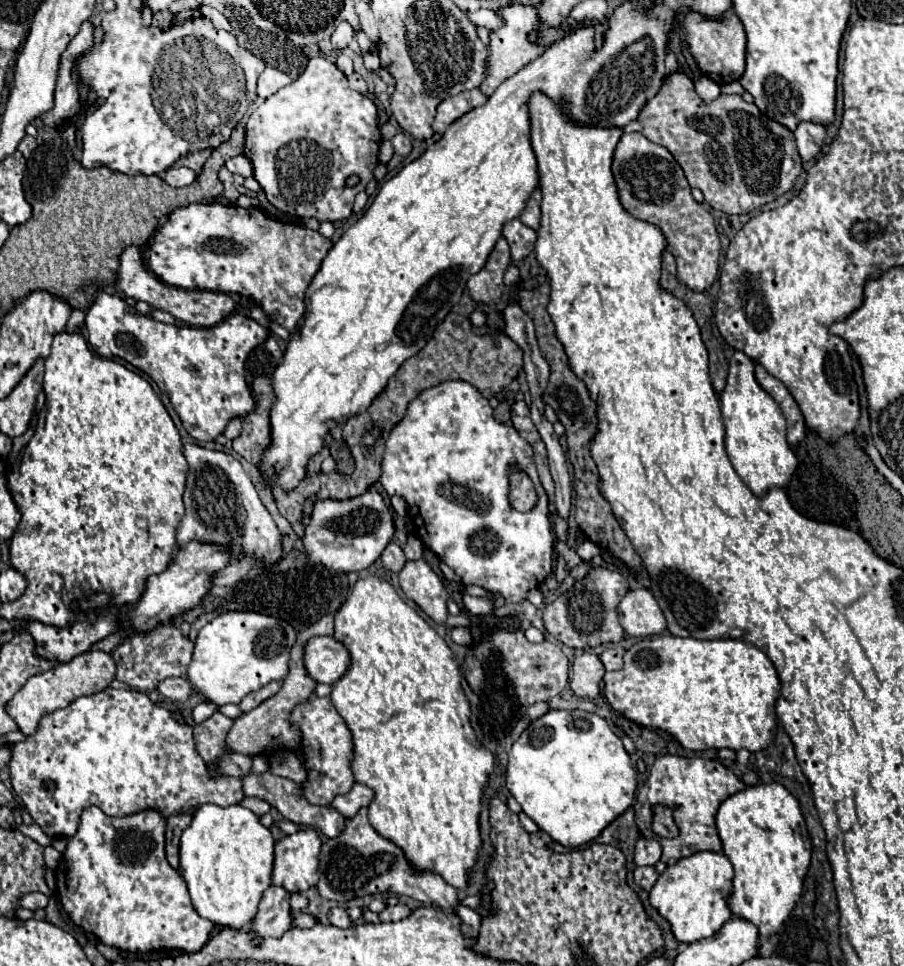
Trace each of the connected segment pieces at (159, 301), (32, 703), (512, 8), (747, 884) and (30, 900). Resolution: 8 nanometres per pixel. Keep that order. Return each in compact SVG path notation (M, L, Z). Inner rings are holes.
M128 246L122 256L120 256L120 266L116 270L116 282L114 282L114 290L122 292L124 296L134 298L136 302L148 302L152 308L164 310L168 314L172 314L176 320L190 324L190 326L198 326L198 328L206 328L206 326L214 326L218 322L222 322L226 316L230 316L234 312L234 300L224 294L224 292L208 292L208 290L182 290L182 288L174 288L168 286L164 282L160 282L154 274L150 274L142 262L140 256L140 248L138 246Z
M84 652L76 658L72 658L68 664L58 664L58 666L50 668L48 672L32 676L14 694L14 698L6 704L6 712L16 720L18 730L24 736L30 736L36 732L36 726L44 714L66 708L80 696L90 696L90 694L96 694L96 692L108 688L110 682L114 680L114 674L116 674L116 664L114 664L110 654L106 654L106 652Z
M508 4L504 8L500 8L496 14L502 18L502 26L496 30L490 30L490 42L488 42L488 56L486 56L486 80L480 84L480 90L486 96L492 96L494 90L510 76L514 76L522 66L530 64L534 58L540 58L546 48L562 38L566 38L570 32L568 28L564 28L562 24L558 26L548 26L542 22L540 14L538 14L538 6L540 4ZM536 32L538 38L536 42L532 42L530 34Z
M778 782L748 786L720 804L716 814L716 828L724 844L724 854L734 866L734 892L728 898L730 910L736 916L752 922L758 928L760 936L774 934L790 916L794 904L802 894L804 876L808 872L812 856L812 840L806 830L798 800Z
M32 892L32 894L26 894L20 904L24 908L30 908L30 910L38 910L38 908L46 908L48 906L48 896L40 894L40 892Z

